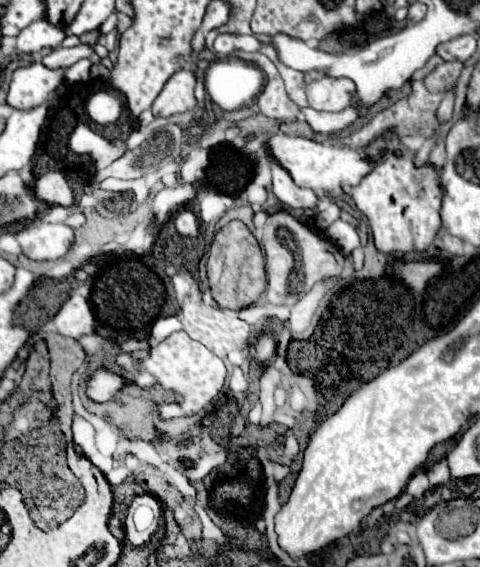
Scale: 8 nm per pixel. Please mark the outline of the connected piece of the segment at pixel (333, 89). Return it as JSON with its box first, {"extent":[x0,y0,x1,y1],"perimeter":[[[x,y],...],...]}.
{"extent":[306,77,354,111],"perimeter":[[[322,77],[306,85],[306,97],[316,111],[344,111],[354,103],[354,81]]]}

